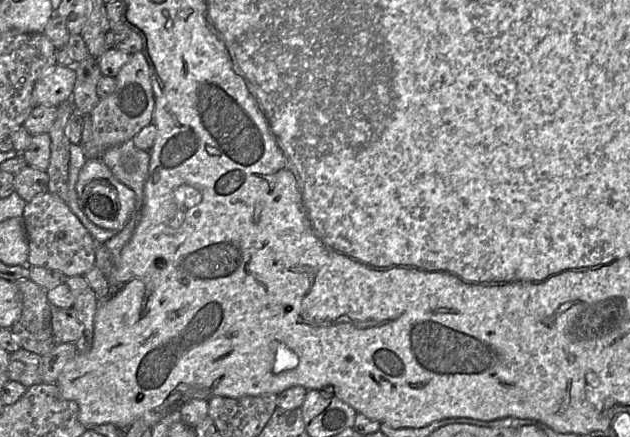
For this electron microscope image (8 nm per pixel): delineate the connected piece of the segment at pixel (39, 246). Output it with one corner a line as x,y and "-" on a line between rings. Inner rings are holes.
48,192
36,195
24,207
22,220
29,246
28,263
58,270
67,277
83,276
95,265
94,238
68,204

